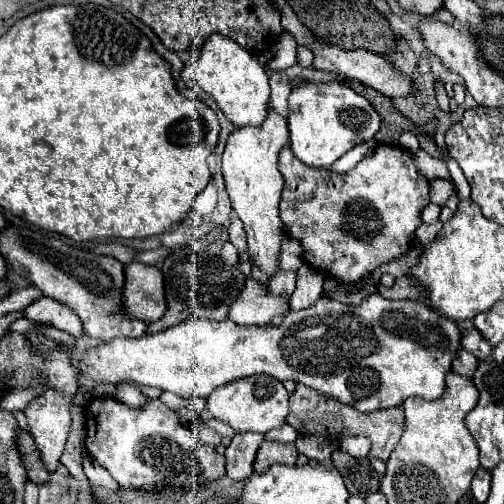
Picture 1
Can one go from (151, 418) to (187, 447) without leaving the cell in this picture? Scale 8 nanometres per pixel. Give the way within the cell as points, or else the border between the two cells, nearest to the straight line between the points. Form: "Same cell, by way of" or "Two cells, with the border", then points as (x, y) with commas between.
Same cell, by way of (160, 430), (186, 442)

